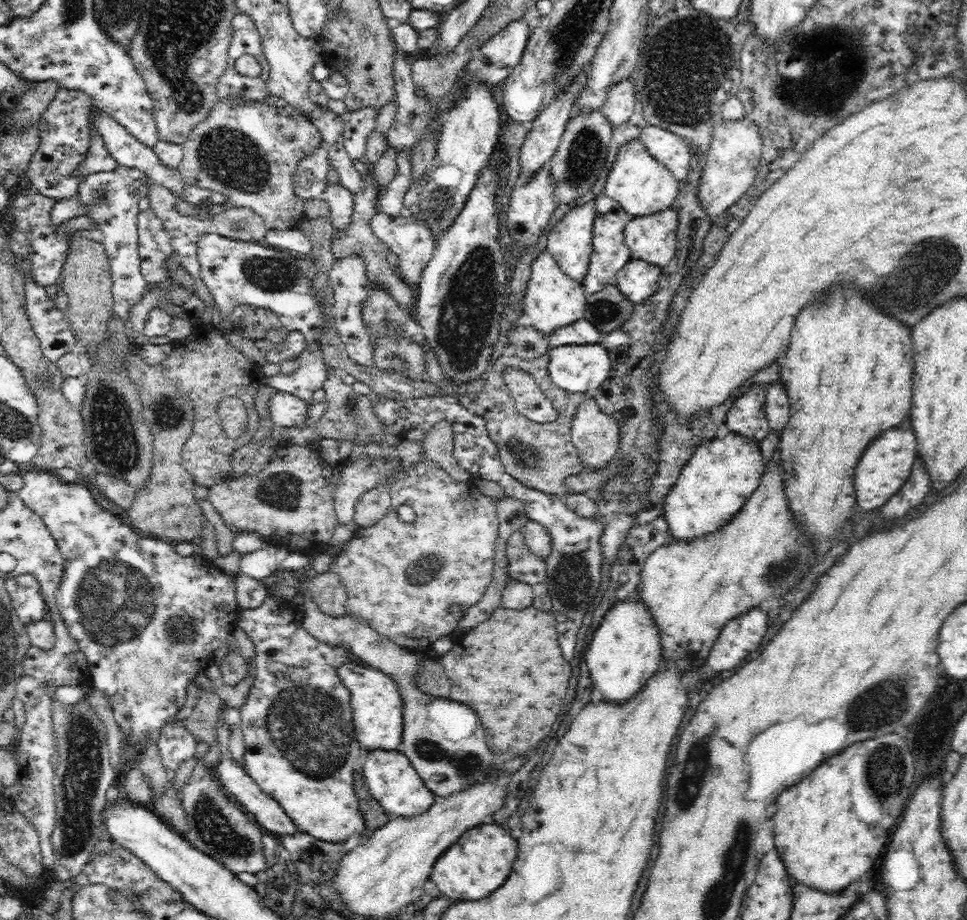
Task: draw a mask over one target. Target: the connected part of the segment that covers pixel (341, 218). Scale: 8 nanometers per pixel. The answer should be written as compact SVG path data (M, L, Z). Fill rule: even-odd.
M342 183L327 186L322 198L329 204L333 230L336 235L345 232L353 214L353 195Z

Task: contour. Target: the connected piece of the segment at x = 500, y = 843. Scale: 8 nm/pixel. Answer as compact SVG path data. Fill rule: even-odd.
M487 820L482 826L473 826L462 834L462 838L437 858L431 870L430 880L438 890L450 898L458 900L478 900L492 894L504 884L512 872L512 862L516 858L516 840L510 836L506 826Z

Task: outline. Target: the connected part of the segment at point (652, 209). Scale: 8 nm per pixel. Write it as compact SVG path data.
M638 138L626 142L617 152L616 158L612 163L611 169L606 173L604 194L619 202L619 205L630 214L630 216L644 216L654 214L661 210L669 209L675 206L675 198L679 193L679 180L663 165L657 161L644 146L644 143Z

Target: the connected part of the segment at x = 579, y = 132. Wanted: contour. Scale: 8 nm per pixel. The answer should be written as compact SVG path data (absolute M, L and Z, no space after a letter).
M598 109L578 112L569 118L559 147L548 167L554 179L554 198L560 203L570 206L582 197L591 195L591 188L607 159L612 127L610 121Z

